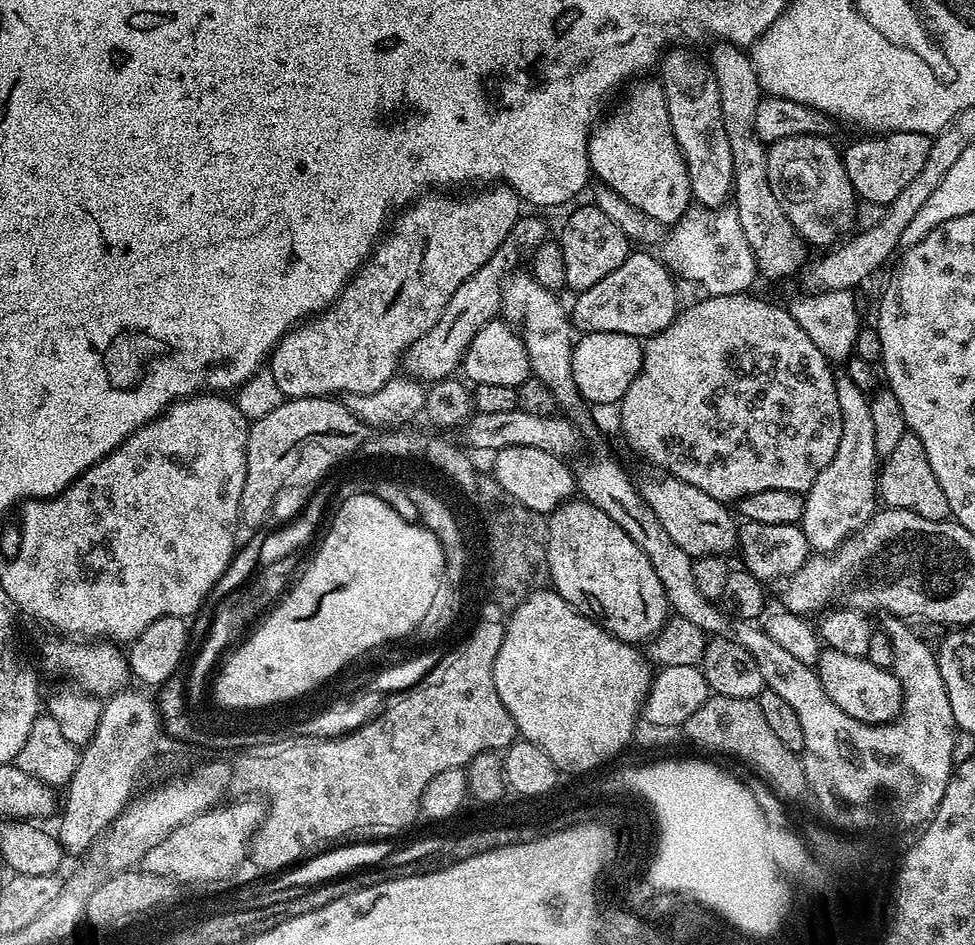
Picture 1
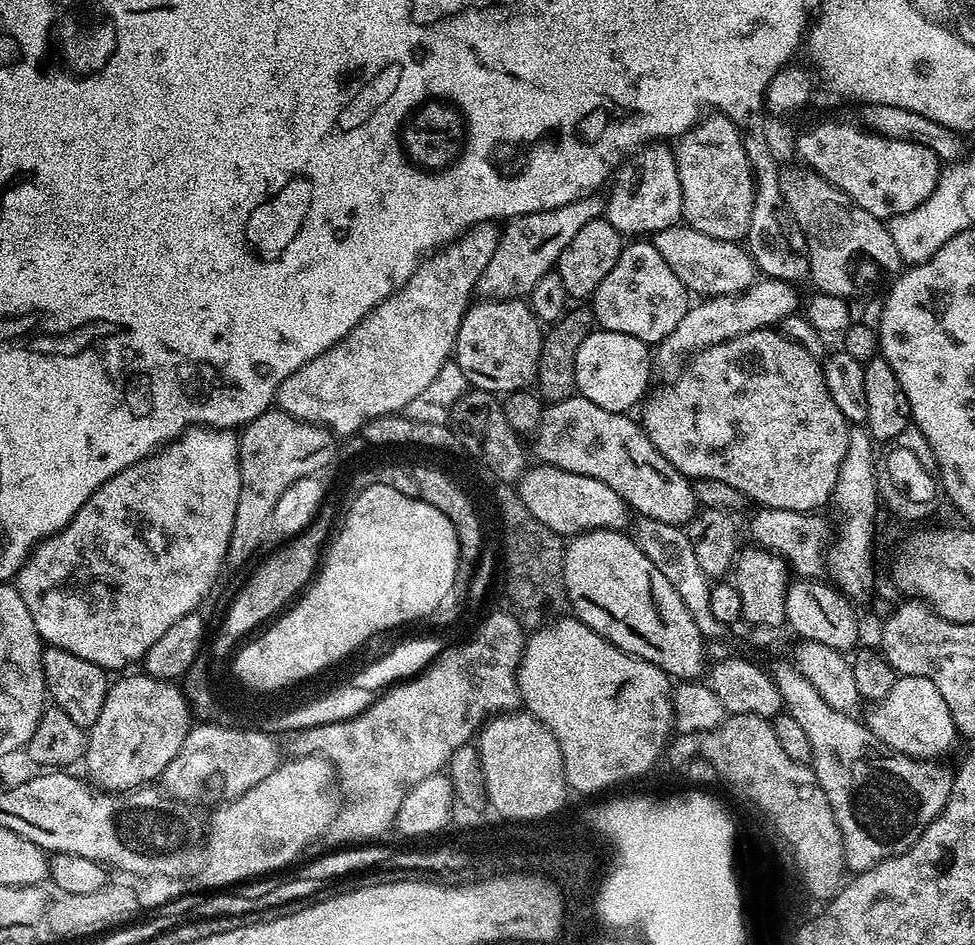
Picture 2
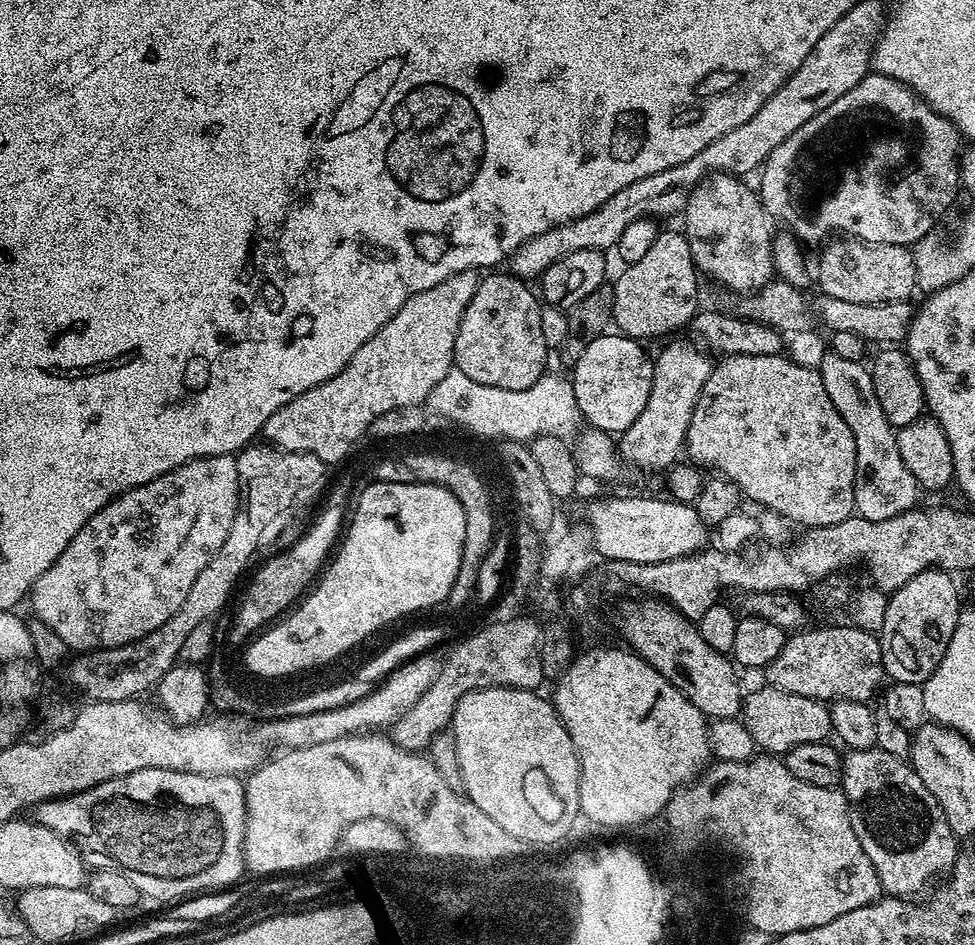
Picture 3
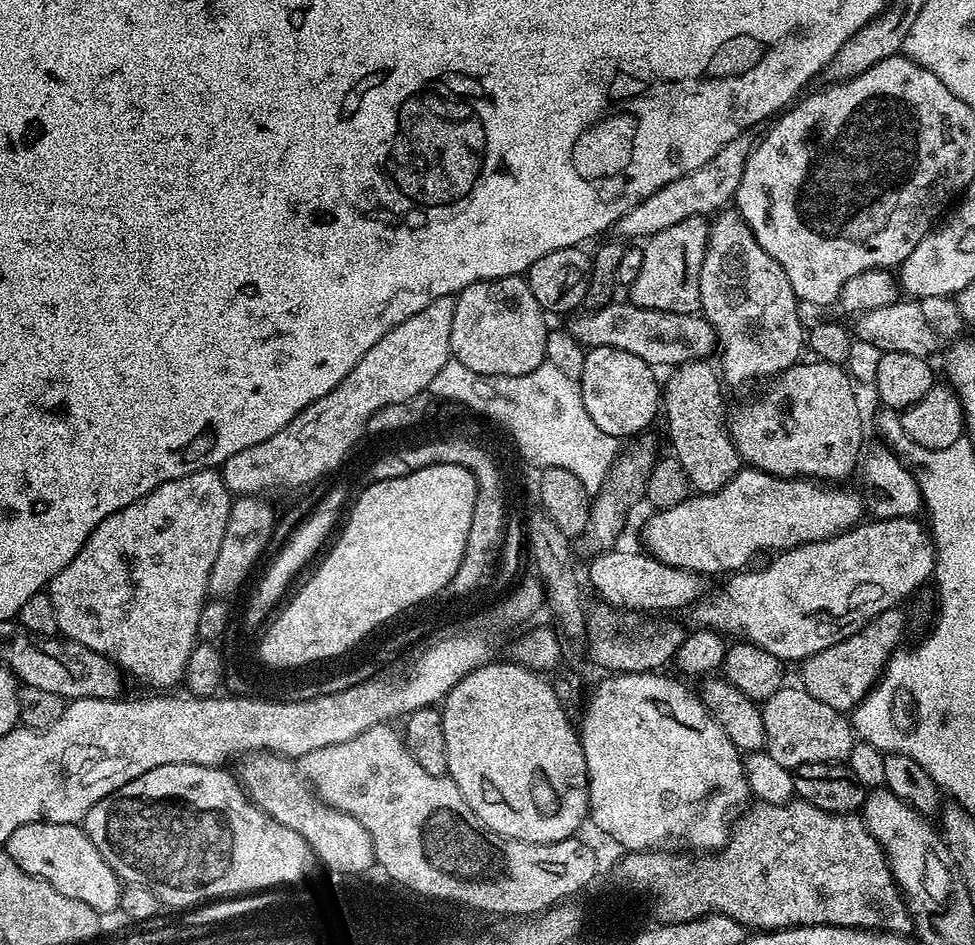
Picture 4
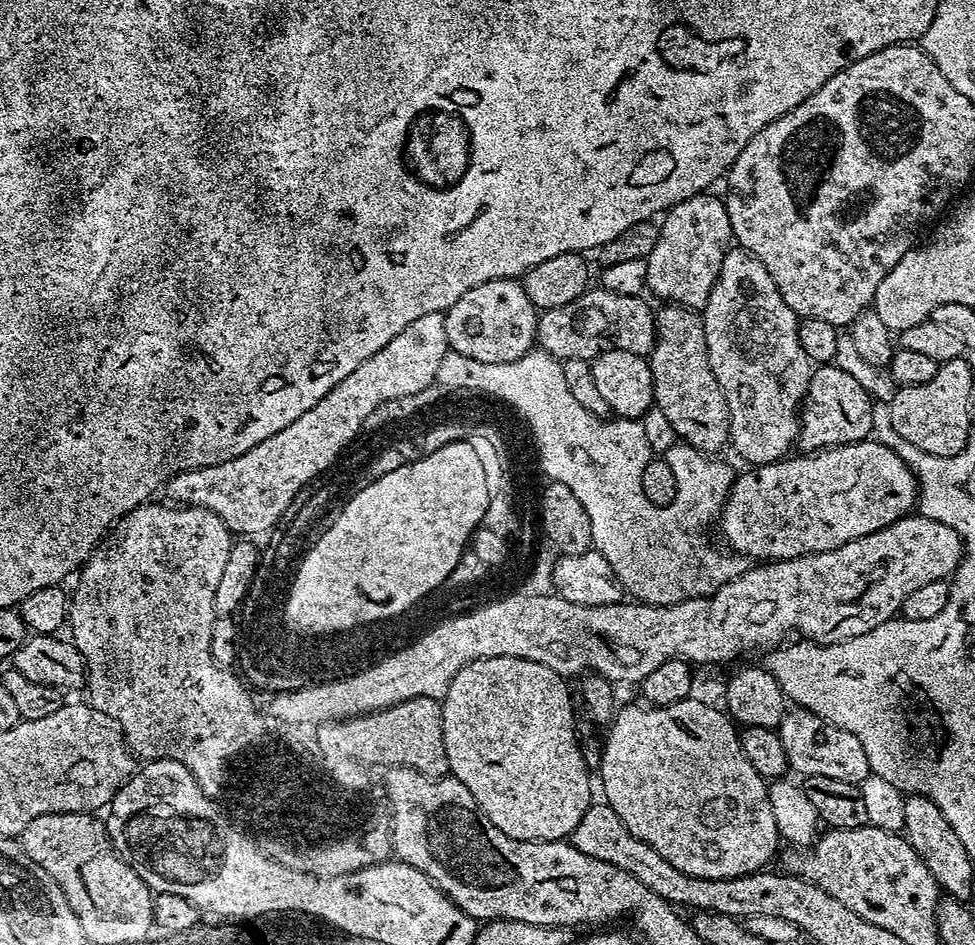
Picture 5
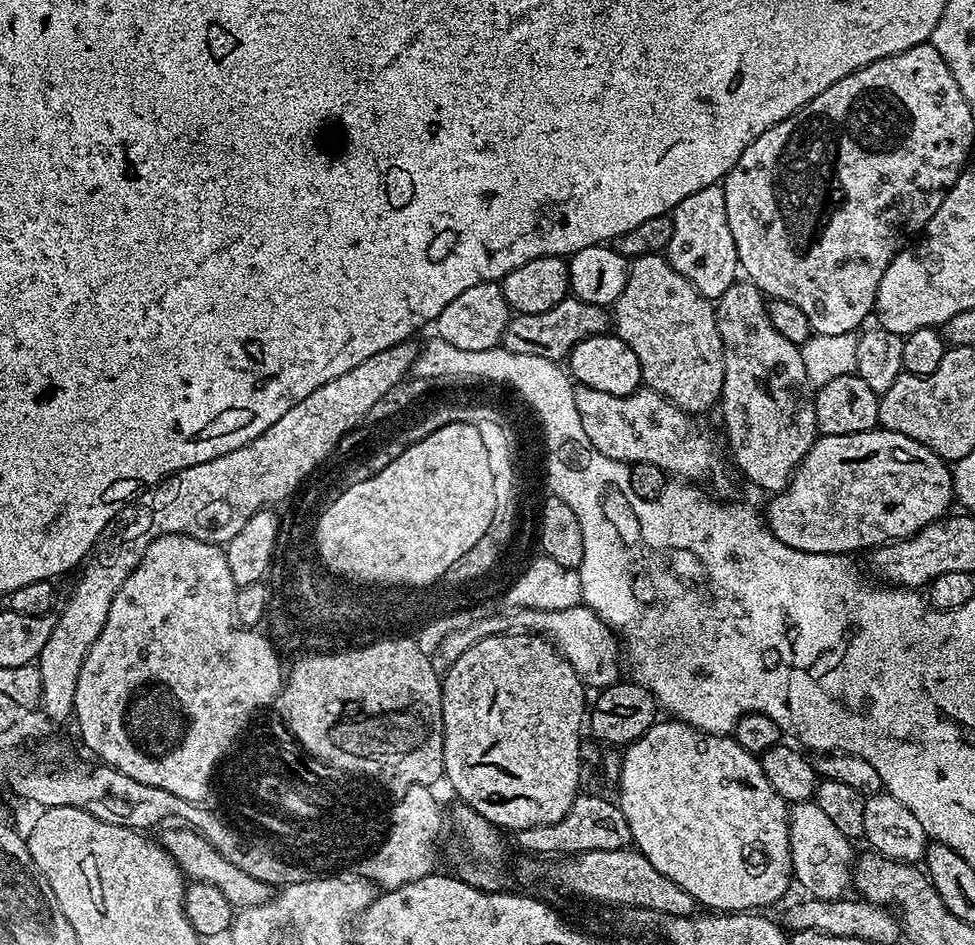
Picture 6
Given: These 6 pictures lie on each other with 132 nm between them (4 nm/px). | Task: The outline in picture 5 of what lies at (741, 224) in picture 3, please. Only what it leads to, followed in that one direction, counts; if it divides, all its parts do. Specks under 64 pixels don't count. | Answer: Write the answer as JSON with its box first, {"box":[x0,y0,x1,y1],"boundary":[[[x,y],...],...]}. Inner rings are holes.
{"box":[702,246,814,466],"boundary":[[[732,246],[724,253],[722,266],[718,270],[718,278],[710,290],[710,298],[706,302],[706,306],[702,309],[702,319],[706,330],[706,350],[710,358],[710,370],[714,370],[714,378],[718,378],[718,386],[726,398],[726,406],[728,407],[728,439],[730,448],[733,448],[745,460],[745,465],[748,466],[775,464],[777,460],[785,459],[790,452],[788,447],[791,444],[793,447],[798,436],[800,428],[798,413],[808,391],[808,381],[811,380],[814,371],[806,350],[802,350],[802,346],[798,342],[798,317],[796,312],[790,310],[790,306],[786,306],[782,294],[778,294],[778,286],[774,286],[774,278],[770,278],[770,270],[766,270],[766,266],[762,266],[762,262],[758,262],[758,258],[753,256],[751,252],[746,252],[739,246]]]}

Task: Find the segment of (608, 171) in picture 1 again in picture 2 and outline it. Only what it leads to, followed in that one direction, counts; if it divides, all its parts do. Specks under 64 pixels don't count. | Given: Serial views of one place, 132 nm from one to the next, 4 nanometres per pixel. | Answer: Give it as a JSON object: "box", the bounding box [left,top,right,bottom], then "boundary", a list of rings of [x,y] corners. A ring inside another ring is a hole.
{"box":[606,142,682,238],"boundary":[[[652,142],[633,151],[614,173],[610,184],[612,197],[606,200],[606,218],[610,226],[617,228],[625,237],[640,238],[681,223],[682,190],[676,157],[673,149],[666,145],[664,142]]]}

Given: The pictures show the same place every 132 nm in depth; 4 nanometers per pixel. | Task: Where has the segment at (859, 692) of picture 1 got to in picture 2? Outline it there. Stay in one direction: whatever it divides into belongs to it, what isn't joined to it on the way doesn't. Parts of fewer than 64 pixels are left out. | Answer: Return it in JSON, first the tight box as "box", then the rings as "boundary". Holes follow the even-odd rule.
{"box":[866,676,958,758],"boundary":[[[900,676],[894,682],[894,690],[886,698],[875,701],[866,717],[868,729],[886,746],[907,756],[937,758],[958,740],[956,723],[946,706],[946,698],[938,694],[938,686],[925,676]]]}

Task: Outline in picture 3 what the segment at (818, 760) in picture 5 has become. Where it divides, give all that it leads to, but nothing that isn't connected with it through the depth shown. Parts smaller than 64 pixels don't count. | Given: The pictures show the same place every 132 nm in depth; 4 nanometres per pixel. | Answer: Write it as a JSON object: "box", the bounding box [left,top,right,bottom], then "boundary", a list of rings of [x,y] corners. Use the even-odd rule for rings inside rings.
{"box":[742,685,832,754],"boundary":[[[763,685],[756,694],[745,695],[742,723],[755,737],[755,747],[768,754],[783,754],[799,744],[819,744],[832,732],[832,713],[820,700],[788,693],[770,685]]]}

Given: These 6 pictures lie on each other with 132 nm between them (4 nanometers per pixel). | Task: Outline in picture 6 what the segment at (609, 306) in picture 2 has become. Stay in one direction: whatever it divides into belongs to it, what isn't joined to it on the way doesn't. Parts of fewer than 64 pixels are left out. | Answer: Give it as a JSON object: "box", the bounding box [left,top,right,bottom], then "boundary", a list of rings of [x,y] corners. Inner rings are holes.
{"box":[666,184,740,302],"boundary":[[[711,184],[702,190],[694,190],[690,198],[682,198],[671,213],[672,233],[666,249],[670,267],[678,270],[698,294],[713,302],[726,294],[728,287],[738,280],[740,259],[734,246],[734,234],[730,234],[730,222],[726,218],[726,198],[720,184]]]}

